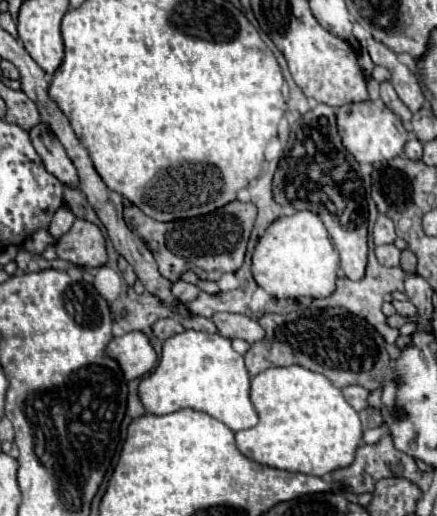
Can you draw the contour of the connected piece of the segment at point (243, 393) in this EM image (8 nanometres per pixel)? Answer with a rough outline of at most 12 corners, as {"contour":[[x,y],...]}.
{"contour":[[185,330],[139,384],[149,414],[207,412],[253,428],[231,340]]}

